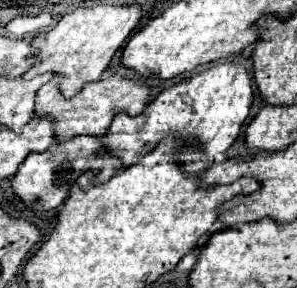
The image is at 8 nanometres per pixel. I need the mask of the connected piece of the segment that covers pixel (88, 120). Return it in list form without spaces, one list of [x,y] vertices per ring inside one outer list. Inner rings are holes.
[[[54,75],[44,87],[40,87],[40,91],[36,93],[36,107],[34,107],[36,117],[48,117],[56,123],[54,135],[58,141],[78,137],[78,135],[100,137],[108,131],[112,119],[118,113],[128,113],[132,117],[140,115],[146,109],[148,97],[150,97],[150,89],[146,85],[130,81],[126,77],[112,75],[112,77],[102,79],[98,83],[88,83],[80,93],[76,93],[70,99],[64,99],[64,95],[58,89],[60,79],[62,79],[60,75]]]

